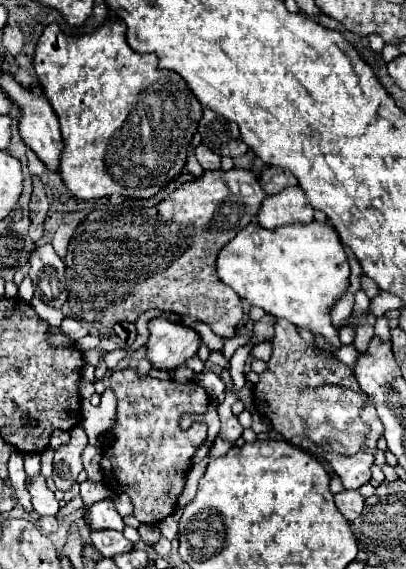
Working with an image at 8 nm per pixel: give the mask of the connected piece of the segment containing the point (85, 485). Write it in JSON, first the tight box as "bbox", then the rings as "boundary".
{"bbox":[81,482,113,530],"boundary":[[[81,482],[81,498],[83,498],[83,522],[87,526],[87,530],[91,530],[89,520],[87,520],[87,512],[91,508],[91,504],[99,502],[105,496],[113,496],[113,492],[103,484],[103,482]]]}

